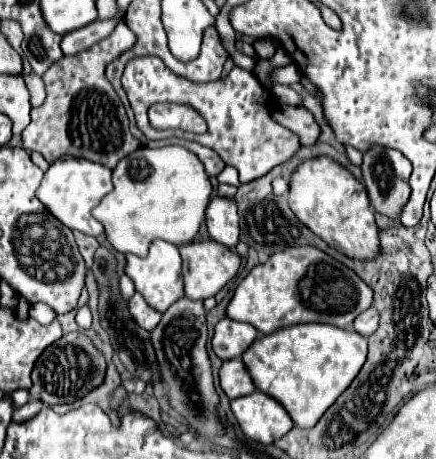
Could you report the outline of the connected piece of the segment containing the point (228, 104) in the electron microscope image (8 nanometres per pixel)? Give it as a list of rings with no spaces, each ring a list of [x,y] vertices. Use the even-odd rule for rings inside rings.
[[[143,56],[143,58],[133,58],[127,62],[125,72],[121,76],[121,84],[135,112],[137,128],[149,140],[161,140],[161,138],[173,136],[173,132],[157,132],[157,128],[149,124],[147,110],[153,104],[179,102],[179,104],[193,106],[205,118],[209,130],[201,136],[191,136],[187,140],[195,140],[215,150],[225,164],[239,170],[239,180],[243,184],[265,176],[273,166],[289,160],[299,148],[297,134],[279,126],[271,118],[271,106],[264,92],[264,86],[262,87],[252,72],[238,66],[231,70],[225,80],[217,80],[209,84],[193,84],[181,76],[175,76],[161,60],[157,60],[157,56]]]

